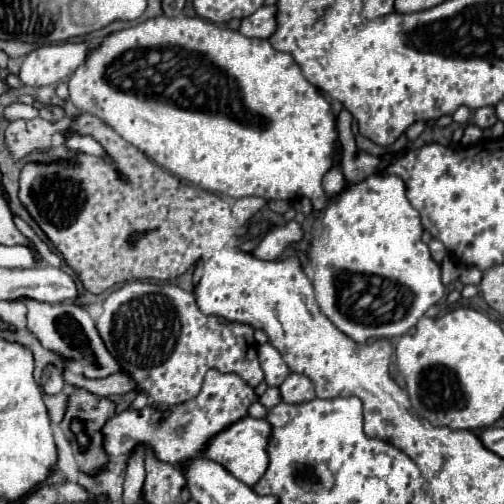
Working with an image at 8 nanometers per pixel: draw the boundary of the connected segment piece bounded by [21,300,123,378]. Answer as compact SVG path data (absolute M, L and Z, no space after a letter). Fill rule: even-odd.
M21 300L27 306L27 328L31 334L51 352L61 356L67 362L79 362L85 378L107 378L111 374L123 372L117 360L105 348L93 318L85 308L75 304L73 300L65 300L59 304L39 304L39 300Z

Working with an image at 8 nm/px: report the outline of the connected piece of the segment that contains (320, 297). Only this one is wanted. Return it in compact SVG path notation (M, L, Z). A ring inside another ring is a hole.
M373 174L361 184L347 188L333 204L323 212L323 230L315 236L309 250L309 266L313 270L313 286L321 312L351 340L357 344L369 338L393 338L403 336L429 306L437 304L445 294L441 284L441 270L431 260L427 244L423 244L419 212L409 204L405 196L405 184L399 176Z

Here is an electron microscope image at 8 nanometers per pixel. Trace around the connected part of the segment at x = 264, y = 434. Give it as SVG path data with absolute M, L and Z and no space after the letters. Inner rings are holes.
M245 416L237 422L233 422L231 426L227 426L225 430L217 432L205 446L203 456L221 464L223 468L227 468L227 472L231 472L237 480L241 480L247 486L253 486L263 472L267 470L269 458L267 458L267 438L269 438L269 424L267 420L255 420L251 416Z

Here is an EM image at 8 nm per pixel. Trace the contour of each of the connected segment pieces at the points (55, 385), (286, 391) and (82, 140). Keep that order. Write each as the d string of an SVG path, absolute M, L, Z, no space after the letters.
M47 364L47 366L43 368L41 384L43 384L43 390L45 390L47 394L57 394L57 392L61 392L63 386L65 386L65 380L63 380L61 370L59 370L57 366L53 366L53 364Z
M291 372L287 376L287 380L279 386L279 392L281 392L281 400L287 404L305 404L315 398L311 380L307 380L307 376L299 376L295 372Z
M73 134L73 136L67 138L67 146L71 150L75 150L75 152L85 152L85 154L93 154L93 156L103 156L105 154L103 148L91 136L77 136L77 134Z

